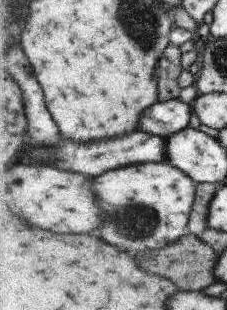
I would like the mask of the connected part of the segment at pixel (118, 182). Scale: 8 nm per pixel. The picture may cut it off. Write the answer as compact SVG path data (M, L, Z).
M167 160L159 163L155 162L127 166L120 169L110 170L109 172L105 172L105 174L100 174L94 178L93 190L95 190L95 194L97 194L97 200L99 200L101 210L103 210L103 216L105 216L105 226L101 228L101 236L103 236L109 244L115 244L115 246L119 246L119 248L127 248L131 254L137 254L137 252L141 252L143 248L147 248L147 250L151 251L159 251L160 249L167 248L169 244L176 243L183 239L185 235L189 234L187 223L190 221L193 206L195 206L197 200L197 182L188 174L185 174L180 168L175 168L175 166Z

